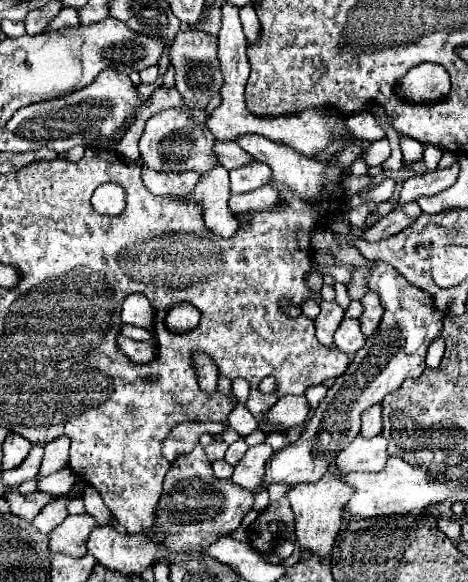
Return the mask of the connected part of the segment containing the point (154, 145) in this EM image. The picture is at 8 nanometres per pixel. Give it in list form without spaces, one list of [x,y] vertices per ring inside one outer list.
[[[165,110],[155,114],[147,120],[145,132],[139,142],[141,160],[145,166],[157,170],[157,172],[185,172],[185,170],[197,170],[205,174],[213,166],[217,166],[217,158],[213,156],[213,142],[209,128],[203,128],[201,124],[191,120],[189,112],[183,110]]]

